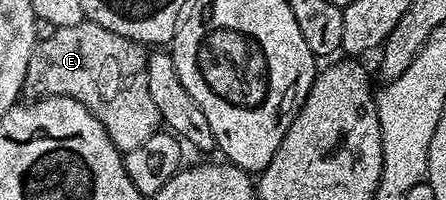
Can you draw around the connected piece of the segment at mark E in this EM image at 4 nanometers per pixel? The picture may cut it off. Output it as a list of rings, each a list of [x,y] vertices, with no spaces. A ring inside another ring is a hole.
[[[86,21],[79,25],[59,27],[50,38],[38,42],[37,48],[31,53],[31,62],[27,64],[24,94],[30,100],[50,99],[54,95],[79,101],[99,120],[103,129],[107,129],[111,141],[123,153],[139,149],[139,145],[143,145],[143,141],[150,139],[162,126],[161,114],[159,109],[155,109],[151,89],[147,89],[146,48],[133,39],[111,33],[111,29],[103,29],[103,25],[98,23]]]

